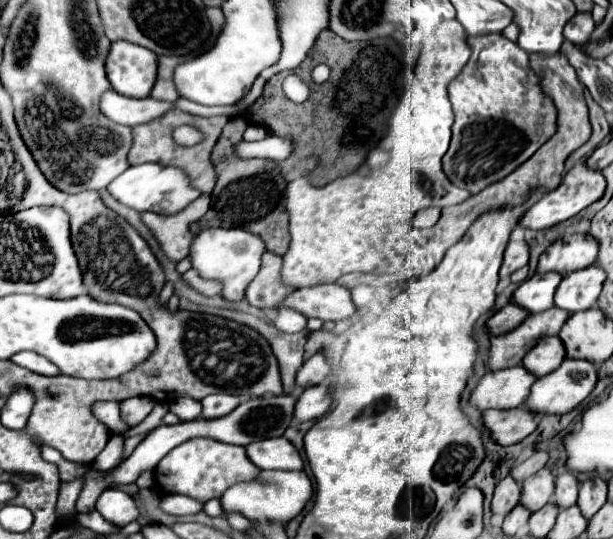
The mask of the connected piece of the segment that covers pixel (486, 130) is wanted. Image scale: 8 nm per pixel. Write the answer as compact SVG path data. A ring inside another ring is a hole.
M502 34L474 40L472 62L450 82L448 98L456 122L442 166L450 182L470 194L512 174L556 132L554 102L540 90L538 78L528 66L526 52Z

